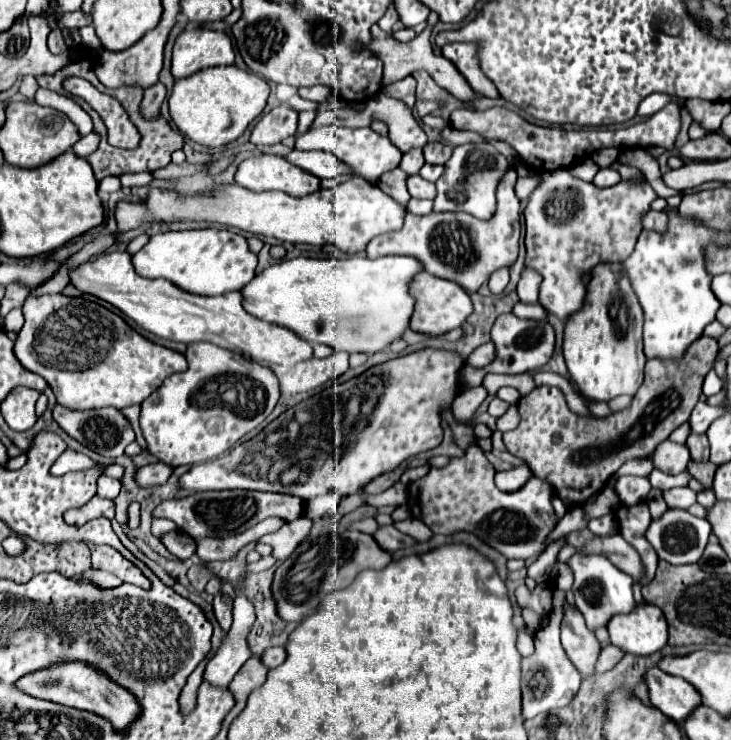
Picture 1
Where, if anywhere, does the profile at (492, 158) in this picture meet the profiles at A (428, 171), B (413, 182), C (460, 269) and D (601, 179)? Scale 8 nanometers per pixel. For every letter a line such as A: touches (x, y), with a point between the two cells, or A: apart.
A: touches (440, 175)
B: touches (436, 191)
C: touches (472, 214)
D: apart

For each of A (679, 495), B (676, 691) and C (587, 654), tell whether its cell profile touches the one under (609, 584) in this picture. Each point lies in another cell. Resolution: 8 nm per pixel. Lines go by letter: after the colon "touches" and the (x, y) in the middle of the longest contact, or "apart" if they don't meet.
A: apart
B: apart
C: touches (584, 620)

